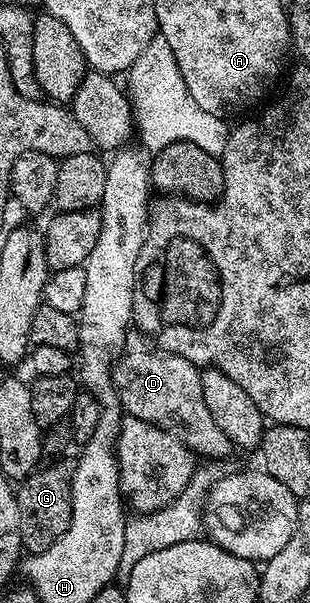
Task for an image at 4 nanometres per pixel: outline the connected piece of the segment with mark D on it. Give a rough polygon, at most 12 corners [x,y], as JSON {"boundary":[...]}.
{"boundary":[[126,333],[111,366],[122,411],[194,455],[233,442],[203,404],[201,370]]}

